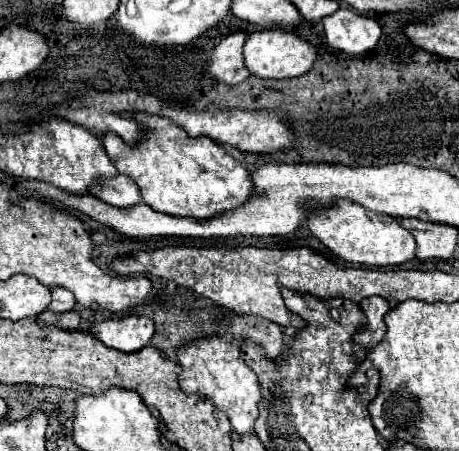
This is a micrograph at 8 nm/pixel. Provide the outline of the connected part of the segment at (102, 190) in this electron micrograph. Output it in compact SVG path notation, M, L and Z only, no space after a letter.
M118 174L112 180L94 184L90 188L90 194L116 208L130 208L130 206L136 206L142 202L138 184L134 184L134 180L130 180L128 176L122 176L122 174Z

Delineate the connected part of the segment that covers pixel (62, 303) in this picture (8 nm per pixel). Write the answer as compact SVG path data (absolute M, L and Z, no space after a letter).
M56 288L56 290L52 290L52 302L50 302L48 310L52 310L52 312L68 312L68 310L74 308L74 304L76 304L76 300L74 300L72 292Z

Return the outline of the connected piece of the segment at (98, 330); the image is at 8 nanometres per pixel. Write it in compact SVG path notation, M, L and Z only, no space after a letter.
M124 316L92 324L90 332L106 346L122 352L138 352L150 346L154 322L146 316Z

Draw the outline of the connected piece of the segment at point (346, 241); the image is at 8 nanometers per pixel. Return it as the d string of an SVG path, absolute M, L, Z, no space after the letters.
M340 200L318 212L318 216L310 216L308 228L330 252L352 264L398 266L416 258L416 240L410 236L410 232L406 232L406 228L402 228L396 218L366 212L362 206L352 204L350 200Z

